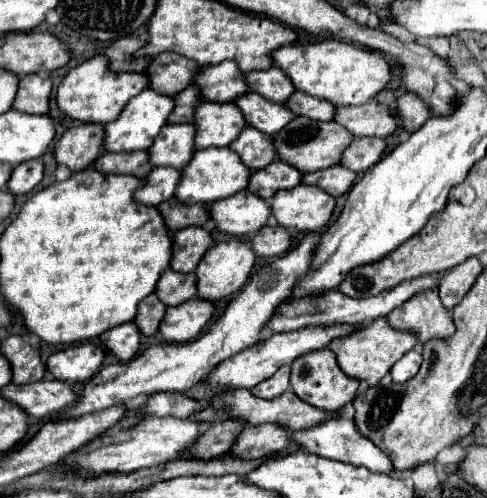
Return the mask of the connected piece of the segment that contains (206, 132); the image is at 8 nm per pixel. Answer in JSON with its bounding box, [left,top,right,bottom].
[194,102,246,150]

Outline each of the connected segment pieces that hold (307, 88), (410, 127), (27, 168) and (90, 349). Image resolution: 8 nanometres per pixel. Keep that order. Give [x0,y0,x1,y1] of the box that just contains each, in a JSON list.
[[270,40,390,106],[396,94,430,132],[8,160,44,194],[46,342,104,382]]

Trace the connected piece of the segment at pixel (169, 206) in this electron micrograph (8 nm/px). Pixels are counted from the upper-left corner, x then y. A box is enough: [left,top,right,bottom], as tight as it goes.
[158,198,208,234]

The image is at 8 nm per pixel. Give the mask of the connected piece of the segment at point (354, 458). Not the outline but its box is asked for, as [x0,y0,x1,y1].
[292,418,394,474]

